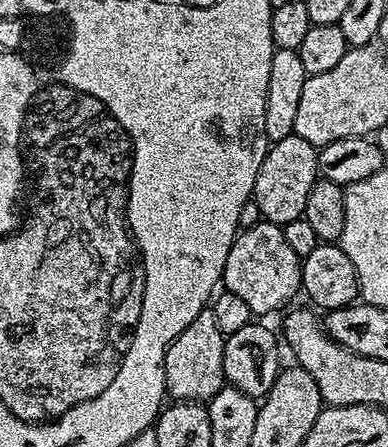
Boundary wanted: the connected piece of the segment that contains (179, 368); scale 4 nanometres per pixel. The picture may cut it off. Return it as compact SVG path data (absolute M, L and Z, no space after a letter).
M211 307L203 308L198 318L194 318L194 322L190 322L190 326L186 326L186 330L178 334L178 338L174 338L164 355L164 387L173 401L207 402L214 394L218 394L220 388L225 387L222 366L225 339L218 330L218 322Z

